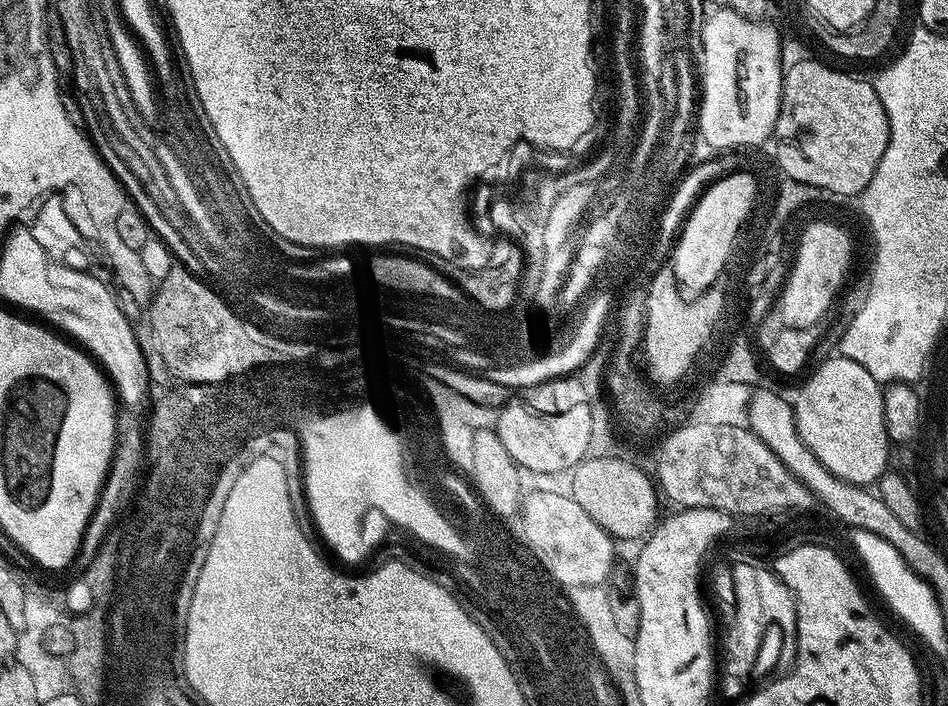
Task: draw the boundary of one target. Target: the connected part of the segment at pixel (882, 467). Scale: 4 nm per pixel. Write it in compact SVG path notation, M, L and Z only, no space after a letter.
M833 354L825 364L817 366L816 373L805 382L804 389L794 399L796 428L800 431L802 442L806 442L808 449L815 454L818 462L822 462L822 466L826 466L826 470L830 470L830 474L842 478L847 484L872 486L889 471L890 441L886 434L883 397L884 388L880 381L873 378L870 370L862 370L858 362Z

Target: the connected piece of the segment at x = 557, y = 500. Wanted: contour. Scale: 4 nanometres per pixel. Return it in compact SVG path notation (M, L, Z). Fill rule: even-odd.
M548 490L529 493L523 499L521 518L525 541L537 552L539 563L557 585L571 590L606 582L614 562L615 539L571 495L558 496Z

